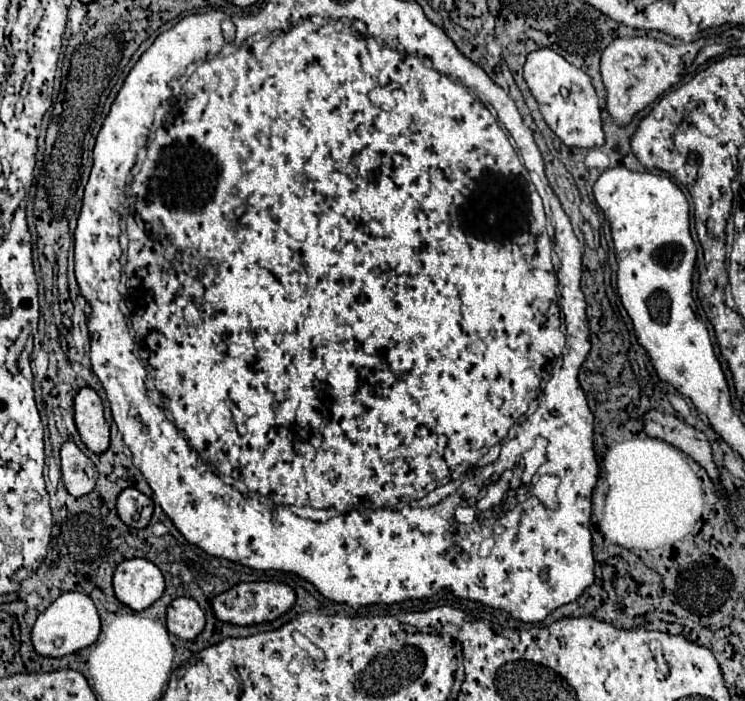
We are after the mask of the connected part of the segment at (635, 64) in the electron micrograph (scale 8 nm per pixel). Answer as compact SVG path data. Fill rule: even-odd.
M635 37L635 39L615 39L601 57L601 75L607 89L607 111L619 125L627 125L633 115L653 103L659 95L677 85L685 75L697 71L705 63L705 57L717 57L729 43L705 43L705 39L683 43L677 46L667 45L657 39ZM703 53L703 59L699 57Z

